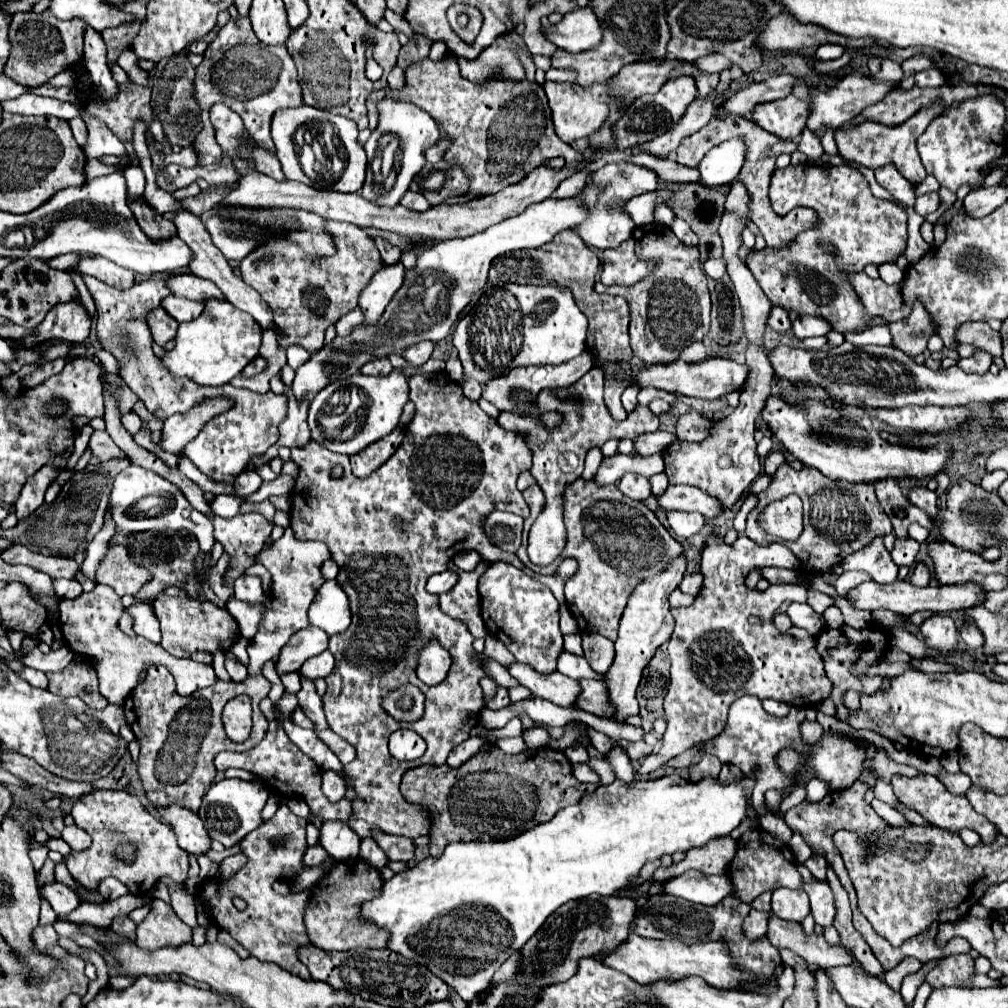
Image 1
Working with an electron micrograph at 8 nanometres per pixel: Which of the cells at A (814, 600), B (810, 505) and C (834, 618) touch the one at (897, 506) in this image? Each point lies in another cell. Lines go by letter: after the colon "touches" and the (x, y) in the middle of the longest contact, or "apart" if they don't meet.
A: apart
B: touches (882, 507)
C: apart

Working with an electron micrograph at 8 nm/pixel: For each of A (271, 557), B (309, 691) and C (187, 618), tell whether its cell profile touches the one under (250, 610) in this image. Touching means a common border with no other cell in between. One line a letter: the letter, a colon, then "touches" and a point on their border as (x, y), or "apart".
A: touches (260, 624)
B: apart
C: touches (235, 619)

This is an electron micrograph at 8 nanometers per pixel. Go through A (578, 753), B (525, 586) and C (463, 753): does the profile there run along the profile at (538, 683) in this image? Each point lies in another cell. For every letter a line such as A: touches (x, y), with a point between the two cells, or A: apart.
A: apart
B: touches (534, 667)
C: apart

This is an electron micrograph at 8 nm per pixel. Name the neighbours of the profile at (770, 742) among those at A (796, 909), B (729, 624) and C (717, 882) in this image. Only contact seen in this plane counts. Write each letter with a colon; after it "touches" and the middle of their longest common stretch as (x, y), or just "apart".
A: apart
B: touches (728, 713)
C: apart

